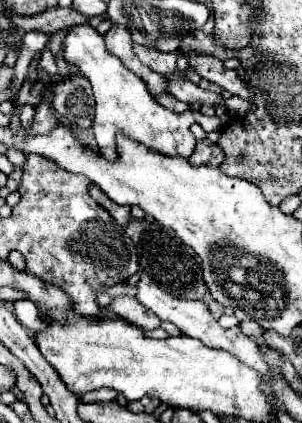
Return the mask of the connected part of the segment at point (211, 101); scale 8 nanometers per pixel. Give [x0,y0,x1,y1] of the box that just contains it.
[168,54,224,106]

